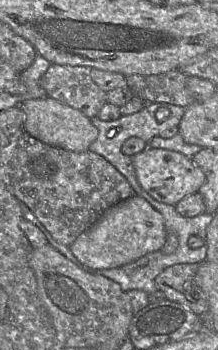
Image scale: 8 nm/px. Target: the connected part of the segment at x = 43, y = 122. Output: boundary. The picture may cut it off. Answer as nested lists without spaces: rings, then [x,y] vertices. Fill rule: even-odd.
[[[53,98],[29,99],[20,104],[25,113],[25,129],[39,141],[74,152],[89,150],[89,146],[97,139],[98,129],[90,118],[79,110],[72,108]]]

